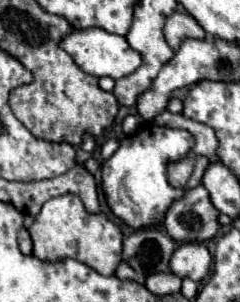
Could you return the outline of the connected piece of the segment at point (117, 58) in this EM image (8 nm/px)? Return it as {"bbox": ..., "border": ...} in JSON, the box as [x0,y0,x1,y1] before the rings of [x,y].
{"bbox":[61,27,143,79],"border":[[[91,27],[91,29],[75,29],[71,35],[67,35],[63,41],[61,41],[61,47],[75,59],[75,63],[89,75],[95,75],[95,77],[111,77],[111,79],[121,79],[125,75],[131,75],[143,61],[141,61],[141,55],[129,47],[127,39],[125,37],[119,37],[119,35],[111,35],[103,29],[97,29],[97,27]]]}

